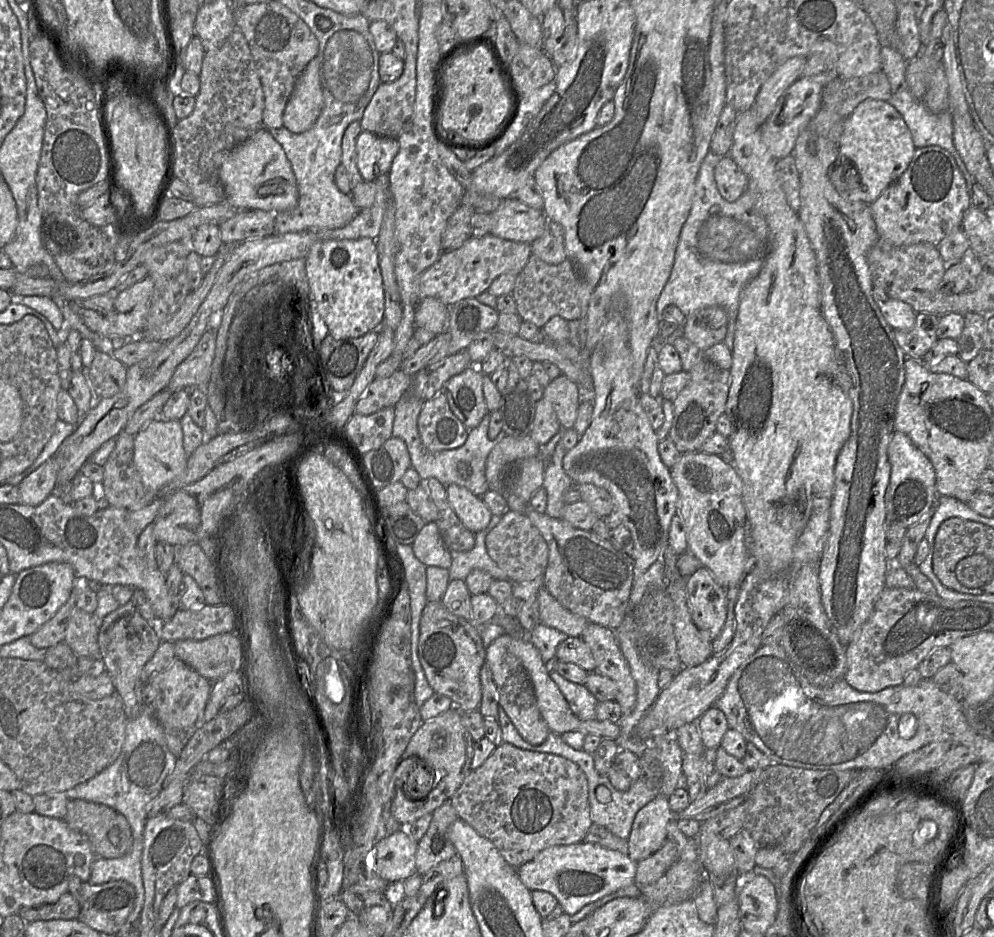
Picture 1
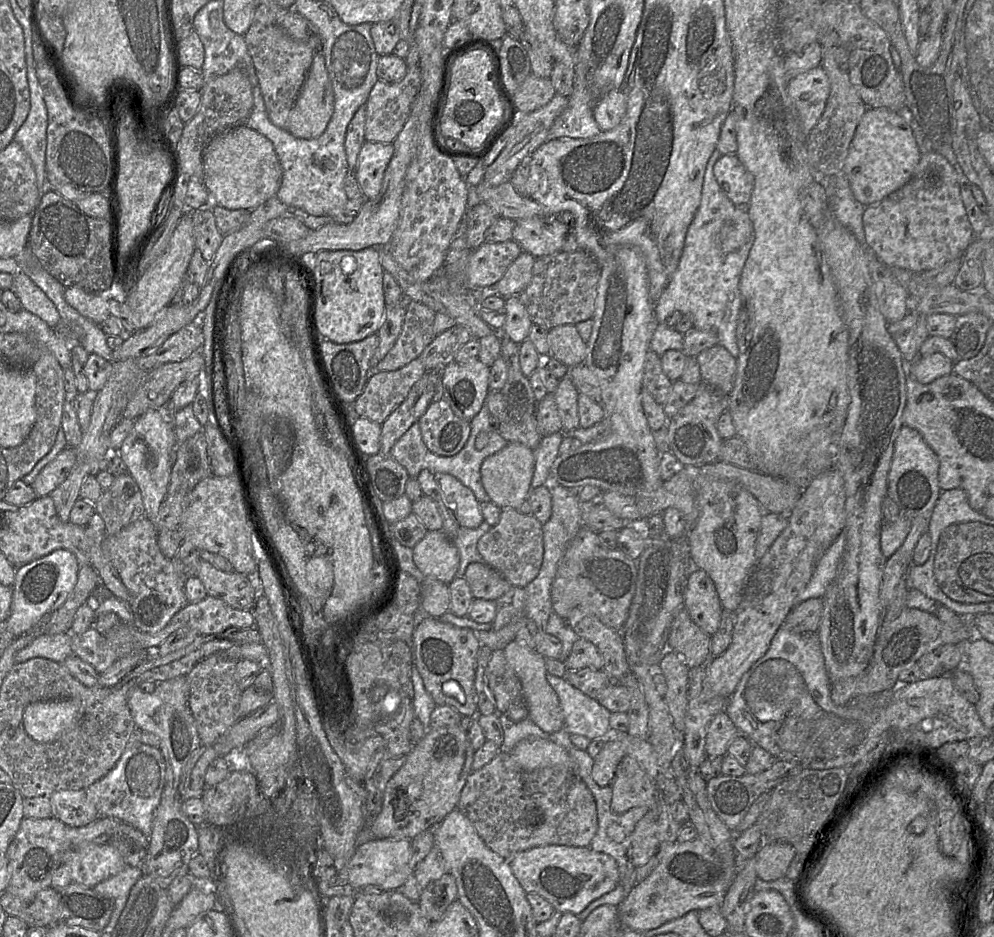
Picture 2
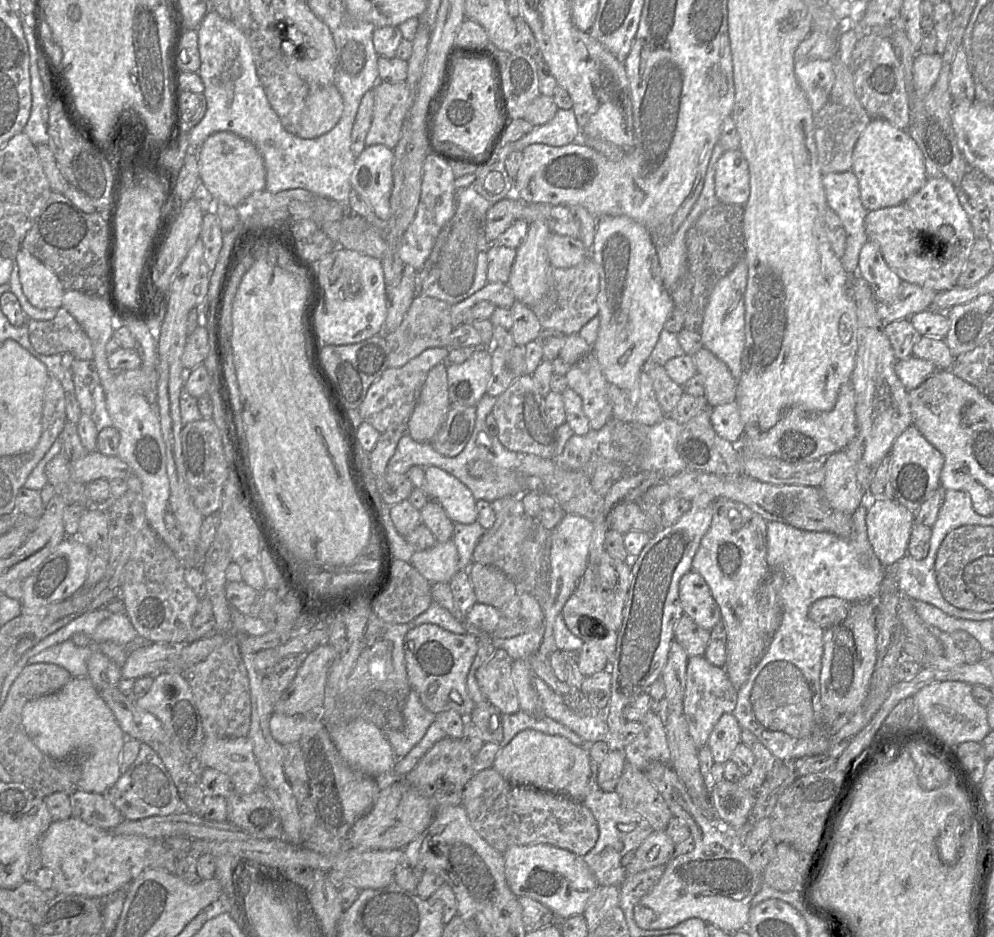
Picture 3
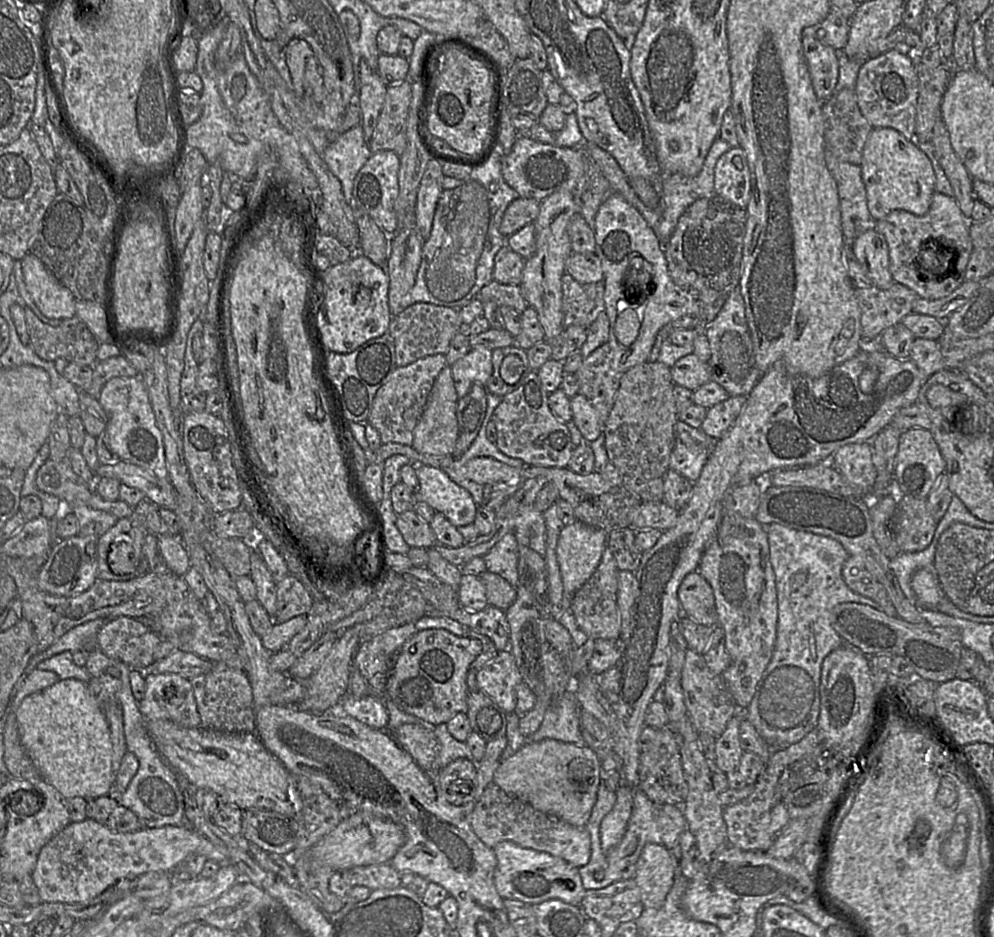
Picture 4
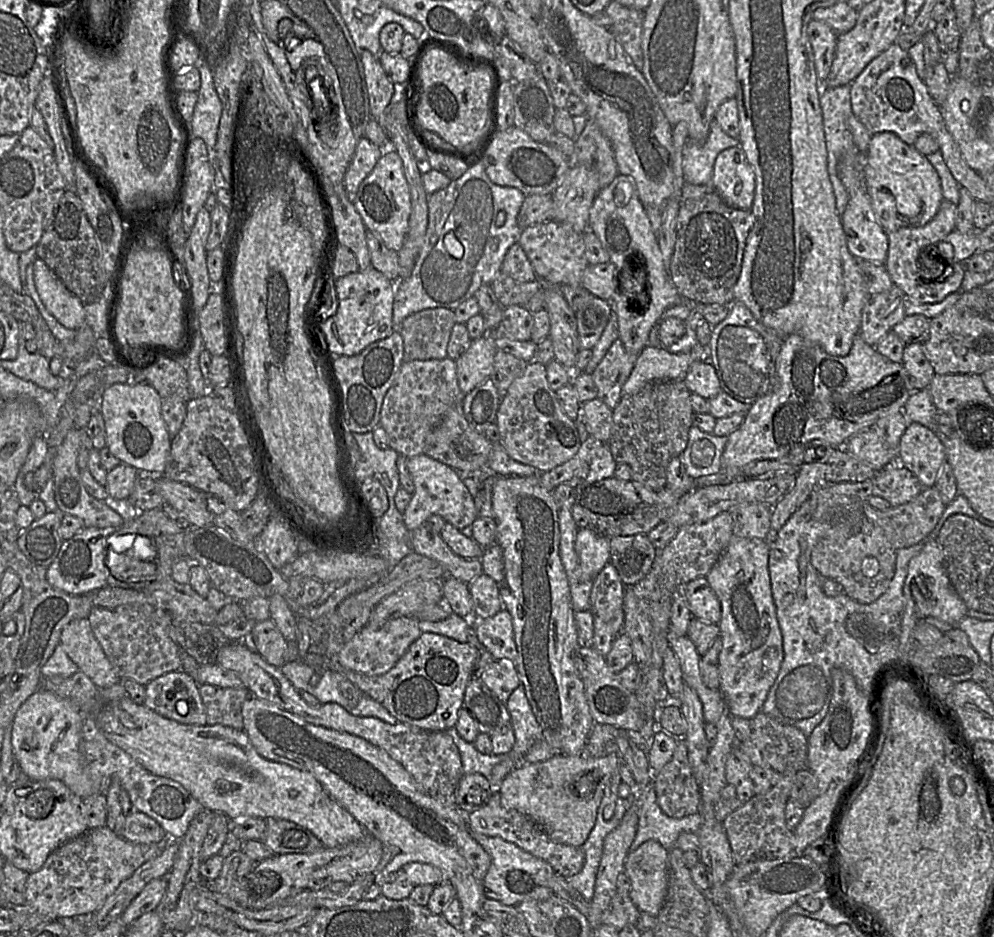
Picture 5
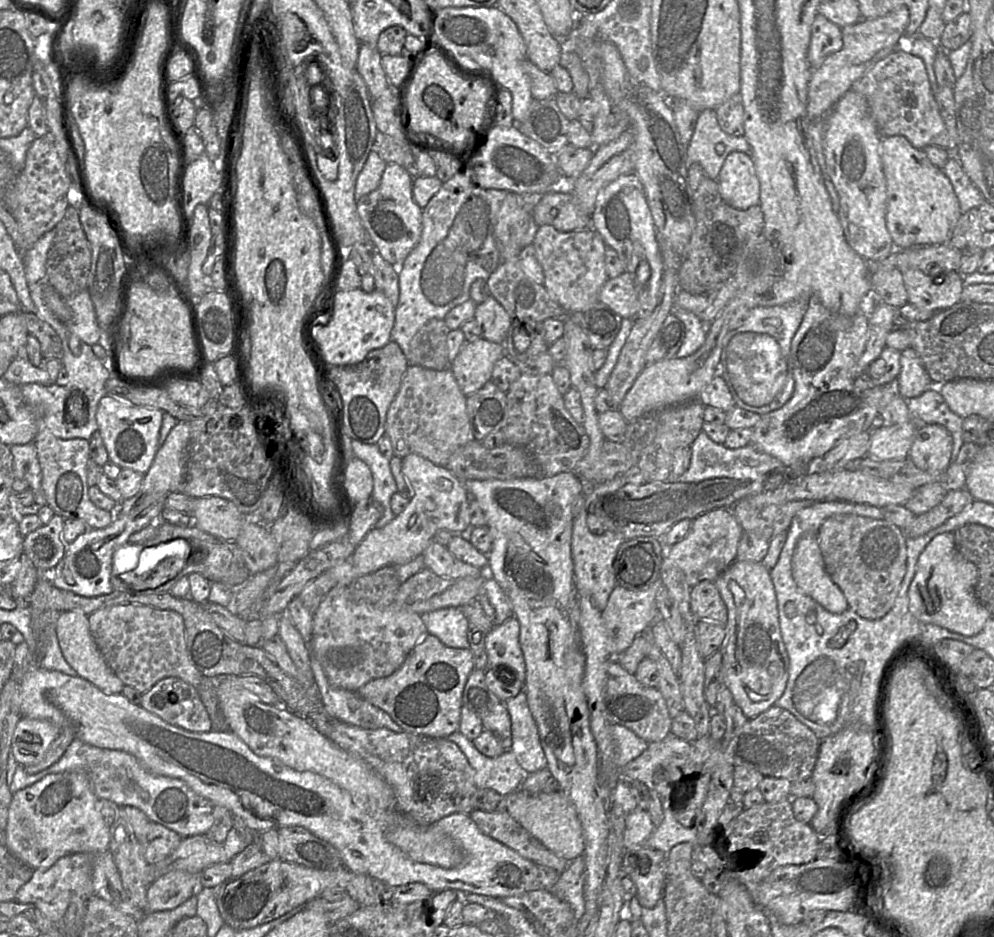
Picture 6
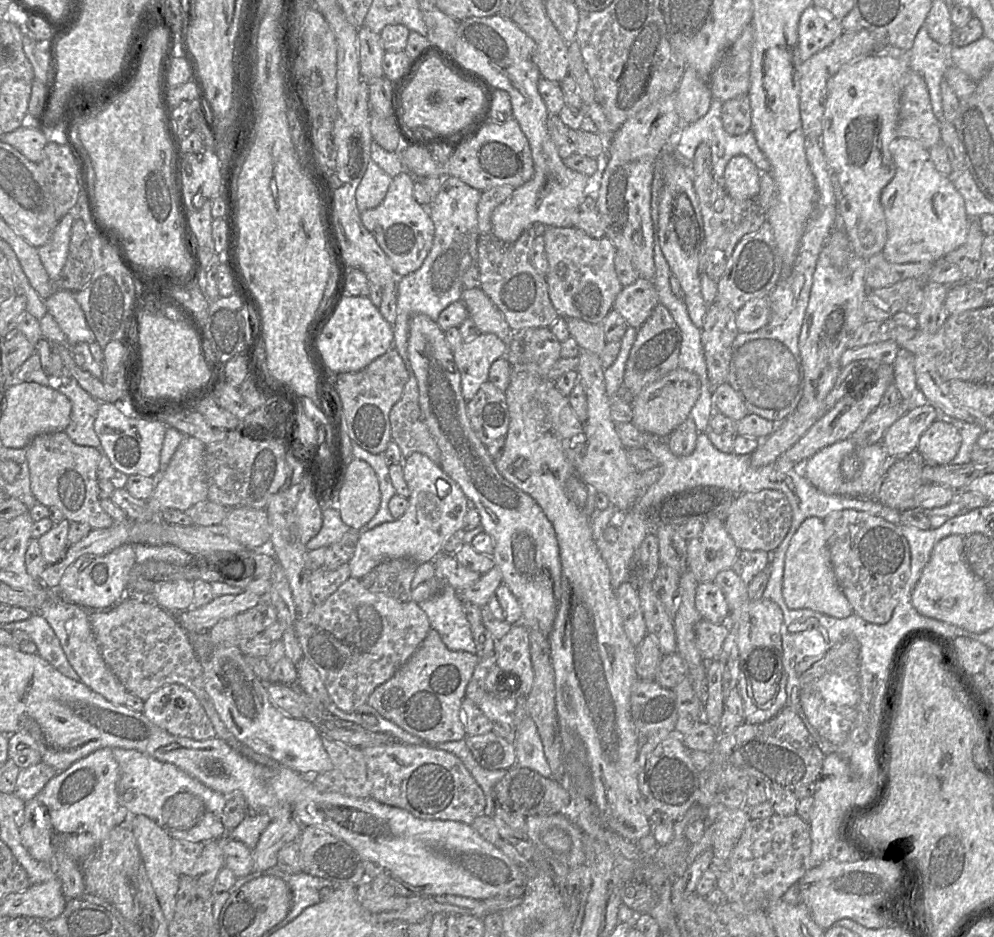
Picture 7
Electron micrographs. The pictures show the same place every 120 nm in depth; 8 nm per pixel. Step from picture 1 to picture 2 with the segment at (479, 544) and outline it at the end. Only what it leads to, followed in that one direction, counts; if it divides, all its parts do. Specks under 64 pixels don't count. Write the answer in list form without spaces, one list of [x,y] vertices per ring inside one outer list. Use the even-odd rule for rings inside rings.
[[[483,521],[480,526],[474,529],[461,527],[454,538],[454,544],[460,555],[460,564],[456,577],[464,577],[466,568],[470,563],[483,562],[477,550],[479,539],[490,529],[490,525]]]

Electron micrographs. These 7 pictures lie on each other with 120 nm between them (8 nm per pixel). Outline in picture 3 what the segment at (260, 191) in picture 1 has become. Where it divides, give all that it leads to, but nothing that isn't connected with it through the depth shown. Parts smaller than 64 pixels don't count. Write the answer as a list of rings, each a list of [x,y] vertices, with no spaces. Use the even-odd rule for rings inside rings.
[[[228,131],[210,135],[198,152],[200,181],[213,198],[237,207],[252,193],[265,189],[266,171],[263,159],[255,146]]]

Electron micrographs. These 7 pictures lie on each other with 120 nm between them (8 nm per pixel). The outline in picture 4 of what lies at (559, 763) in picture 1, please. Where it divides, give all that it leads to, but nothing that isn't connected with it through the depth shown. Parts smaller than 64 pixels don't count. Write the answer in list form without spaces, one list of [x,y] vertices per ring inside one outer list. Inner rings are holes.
[[[494,782],[487,785],[480,798],[476,801],[471,814],[471,827],[475,835],[490,848],[493,848],[501,841],[512,841],[521,847],[559,857],[576,868],[586,865],[591,854],[591,838],[586,827],[571,825],[554,815],[536,810],[529,803],[507,794]]]

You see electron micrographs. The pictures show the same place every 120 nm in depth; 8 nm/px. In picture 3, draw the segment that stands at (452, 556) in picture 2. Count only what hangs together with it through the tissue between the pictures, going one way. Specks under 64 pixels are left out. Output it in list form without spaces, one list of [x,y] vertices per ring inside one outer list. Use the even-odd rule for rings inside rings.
[[[453,540],[414,552],[410,564],[430,583],[450,583],[459,570],[459,554]]]

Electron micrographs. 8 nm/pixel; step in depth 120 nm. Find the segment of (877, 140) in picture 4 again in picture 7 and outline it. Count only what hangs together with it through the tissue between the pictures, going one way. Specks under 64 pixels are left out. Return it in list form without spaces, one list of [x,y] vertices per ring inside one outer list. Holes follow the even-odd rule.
[[[896,137],[890,144],[890,152],[896,167],[896,173],[883,188],[880,196],[887,225],[887,240],[882,254],[887,261],[895,264],[935,263],[958,248],[966,240],[971,218],[966,212],[964,199],[954,186],[951,177],[943,175],[935,168],[929,149],[923,147],[916,140]]]

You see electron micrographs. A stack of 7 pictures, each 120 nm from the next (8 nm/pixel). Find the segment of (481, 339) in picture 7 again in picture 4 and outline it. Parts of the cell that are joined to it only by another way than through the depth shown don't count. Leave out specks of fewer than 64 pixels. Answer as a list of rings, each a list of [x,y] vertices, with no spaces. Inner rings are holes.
[[[473,346],[465,356],[451,365],[451,371],[456,393],[462,398],[473,384],[485,385],[492,375],[492,350],[485,346]]]

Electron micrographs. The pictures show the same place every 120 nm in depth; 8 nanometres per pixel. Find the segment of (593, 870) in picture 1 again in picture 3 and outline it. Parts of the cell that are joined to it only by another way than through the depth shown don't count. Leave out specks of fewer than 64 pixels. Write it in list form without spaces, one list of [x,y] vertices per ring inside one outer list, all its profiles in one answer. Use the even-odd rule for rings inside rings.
[[[549,844],[510,845],[503,853],[505,877],[515,896],[529,897],[549,908],[558,920],[584,914],[589,899],[598,888],[584,858]]]

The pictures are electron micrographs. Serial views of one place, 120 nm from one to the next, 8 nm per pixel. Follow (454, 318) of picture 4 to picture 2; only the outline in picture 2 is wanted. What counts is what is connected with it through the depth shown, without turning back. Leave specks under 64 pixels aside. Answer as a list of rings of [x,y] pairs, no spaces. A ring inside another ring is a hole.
[[[411,301],[400,335],[385,357],[372,367],[372,372],[394,371],[418,358],[436,337],[433,330],[435,314],[428,306]]]

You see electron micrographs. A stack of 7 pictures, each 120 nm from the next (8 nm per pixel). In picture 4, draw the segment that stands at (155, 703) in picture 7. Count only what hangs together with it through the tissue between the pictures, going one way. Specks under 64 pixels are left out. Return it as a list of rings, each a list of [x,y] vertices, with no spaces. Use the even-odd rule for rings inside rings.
[[[145,673],[146,690],[138,703],[147,720],[170,720],[183,728],[201,725],[190,680],[178,674]]]

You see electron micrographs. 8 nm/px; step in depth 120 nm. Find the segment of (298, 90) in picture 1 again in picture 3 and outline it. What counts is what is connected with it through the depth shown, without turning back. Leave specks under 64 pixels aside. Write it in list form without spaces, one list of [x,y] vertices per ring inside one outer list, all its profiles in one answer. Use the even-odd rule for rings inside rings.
[[[334,84],[311,87],[297,135],[303,139],[313,139],[328,133],[339,122],[343,110],[342,96]]]

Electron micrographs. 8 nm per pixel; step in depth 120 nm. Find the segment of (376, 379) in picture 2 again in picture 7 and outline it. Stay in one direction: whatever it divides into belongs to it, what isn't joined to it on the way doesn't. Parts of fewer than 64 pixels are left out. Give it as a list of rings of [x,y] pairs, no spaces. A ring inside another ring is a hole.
[[[414,374],[409,375],[400,400],[390,410],[389,419],[392,439],[399,446],[403,458],[414,452],[420,452],[427,455],[434,463],[440,464],[441,452],[420,409],[418,381]]]

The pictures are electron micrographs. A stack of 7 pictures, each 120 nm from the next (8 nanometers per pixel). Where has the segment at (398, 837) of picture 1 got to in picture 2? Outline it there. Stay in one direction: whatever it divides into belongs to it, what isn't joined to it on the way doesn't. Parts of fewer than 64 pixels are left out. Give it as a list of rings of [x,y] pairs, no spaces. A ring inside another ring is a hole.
[[[372,839],[356,847],[338,875],[342,881],[347,881],[356,888],[376,886],[383,890],[396,890],[413,873],[409,866],[410,848],[411,840],[408,839]]]

